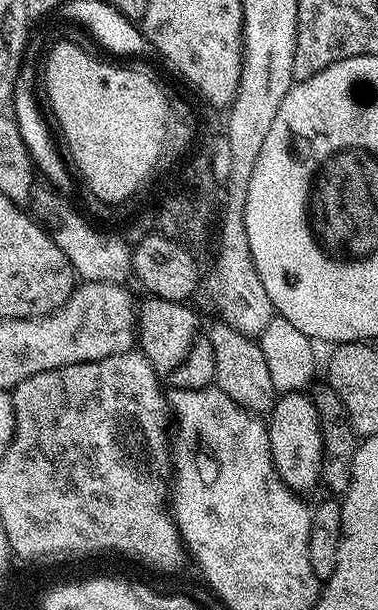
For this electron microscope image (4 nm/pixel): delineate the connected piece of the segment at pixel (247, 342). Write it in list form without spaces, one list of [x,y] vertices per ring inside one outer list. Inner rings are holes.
[[[222,319],[209,326],[212,355],[214,356],[214,381],[216,388],[224,391],[228,399],[232,399],[249,413],[269,414],[276,400],[276,390],[268,373],[267,360],[259,342],[253,336],[241,333],[236,327],[228,325]]]

